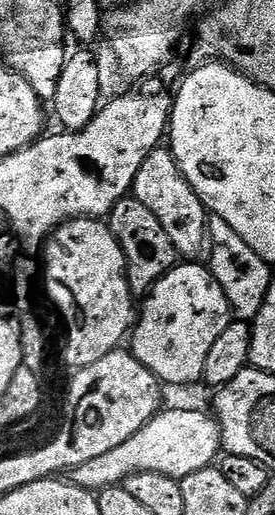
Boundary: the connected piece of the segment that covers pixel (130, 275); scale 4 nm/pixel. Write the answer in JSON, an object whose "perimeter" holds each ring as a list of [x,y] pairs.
{"perimeter":[[[134,195],[122,197],[116,203],[109,214],[109,224],[127,260],[127,282],[131,296],[142,299],[176,265],[177,254],[173,239],[169,239],[157,215],[153,215],[153,211],[149,211],[149,207],[145,207],[145,203],[141,203]]]}

